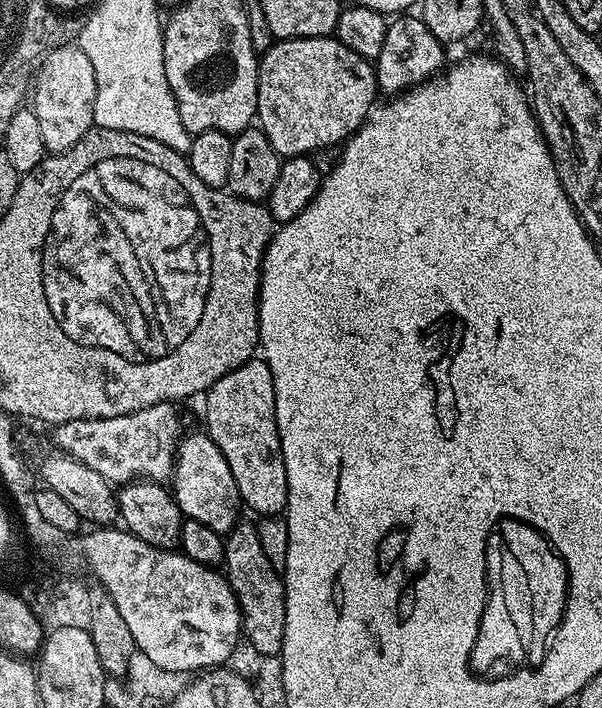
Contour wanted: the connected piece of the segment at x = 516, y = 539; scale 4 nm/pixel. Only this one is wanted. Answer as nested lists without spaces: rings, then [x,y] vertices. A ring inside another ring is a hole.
[[[501,519],[492,529],[496,540],[508,548],[508,556],[516,560],[516,568],[524,572],[524,588],[528,588],[528,620],[534,624],[534,644],[532,652],[525,655],[525,661],[532,666],[544,661],[545,650],[560,619],[564,617],[564,607],[568,597],[568,571],[556,549],[536,528],[524,524],[521,520]]]

